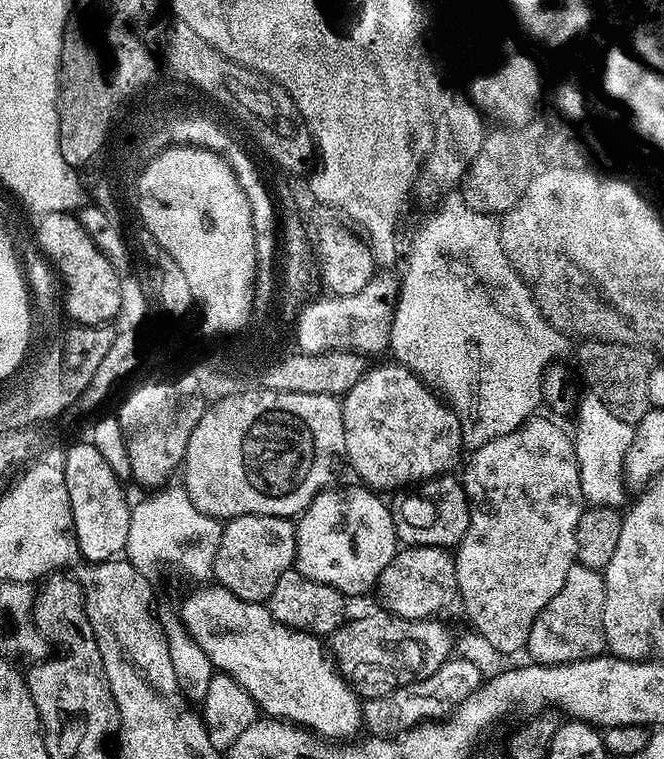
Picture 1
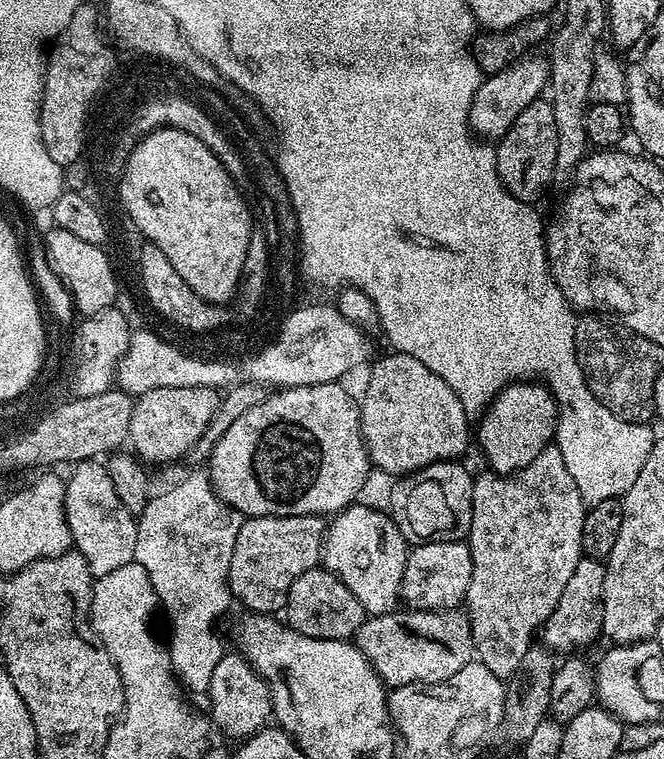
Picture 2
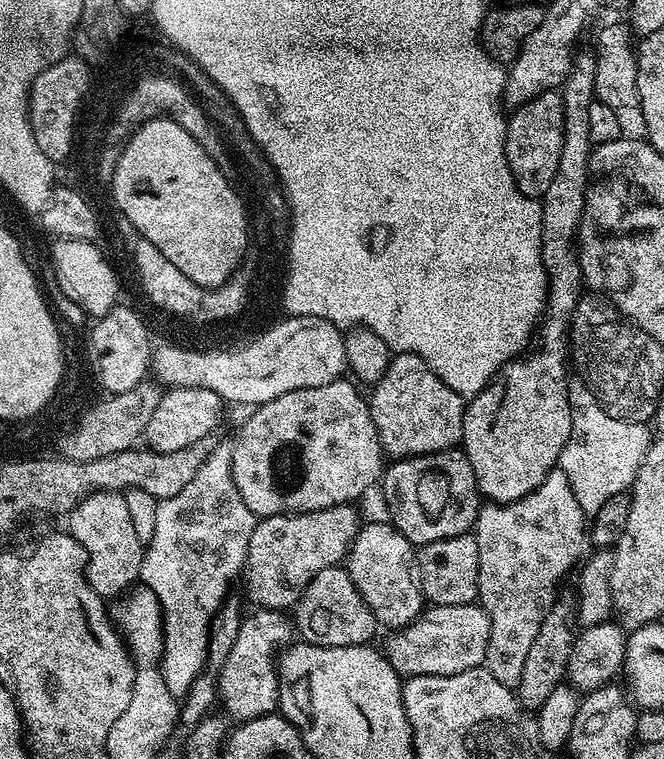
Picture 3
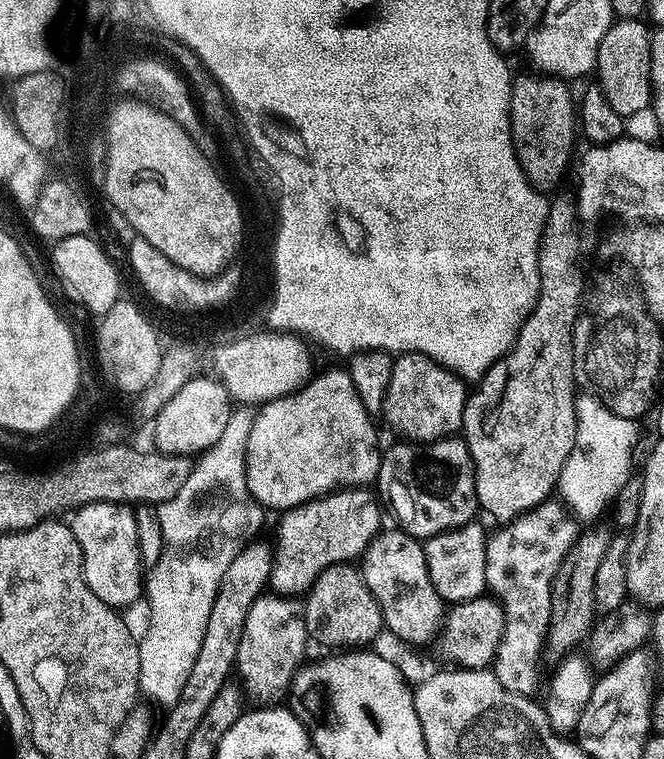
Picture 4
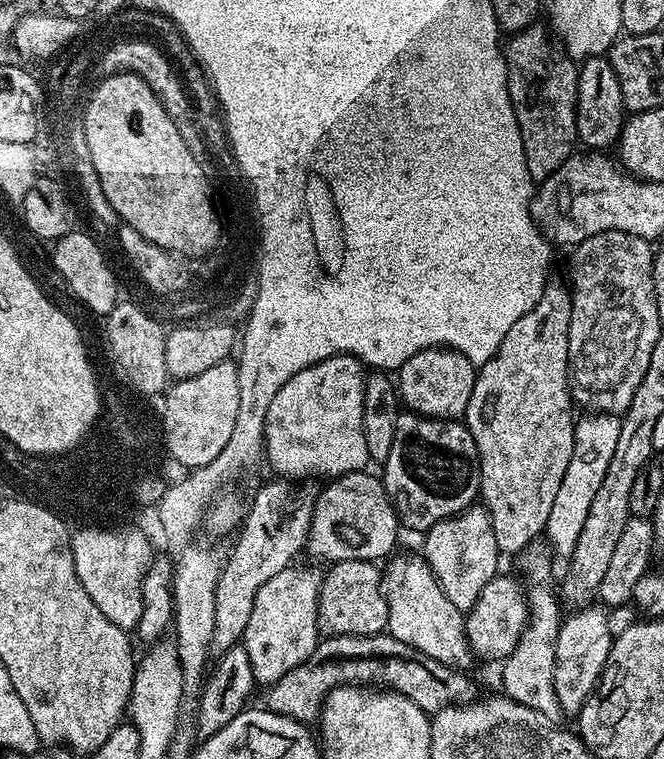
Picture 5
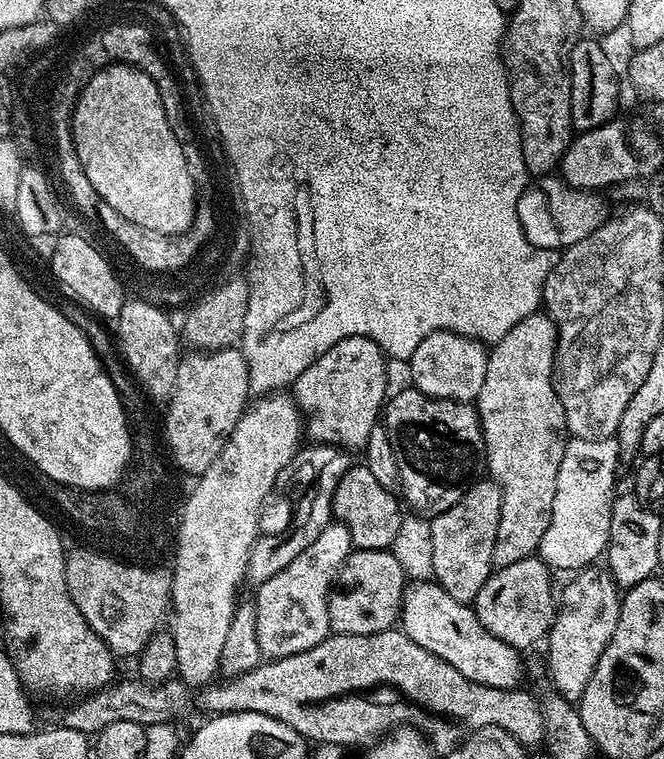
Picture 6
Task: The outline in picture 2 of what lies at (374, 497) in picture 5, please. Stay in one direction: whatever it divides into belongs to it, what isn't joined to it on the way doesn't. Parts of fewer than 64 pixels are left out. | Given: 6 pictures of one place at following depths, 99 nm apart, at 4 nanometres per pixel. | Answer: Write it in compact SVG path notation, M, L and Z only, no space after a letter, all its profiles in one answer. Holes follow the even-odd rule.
M254 516L245 519L238 532L238 542L234 544L234 558L230 560L228 585L233 597L245 604L252 614L276 614L288 603L290 588L306 570L321 563L324 550L324 533L326 520L324 516Z

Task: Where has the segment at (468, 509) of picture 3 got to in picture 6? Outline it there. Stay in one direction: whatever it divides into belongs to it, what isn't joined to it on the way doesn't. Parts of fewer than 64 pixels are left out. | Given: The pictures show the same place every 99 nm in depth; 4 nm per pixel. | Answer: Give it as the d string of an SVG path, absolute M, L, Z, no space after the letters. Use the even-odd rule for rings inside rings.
M405 386L401 392L395 392L387 397L382 409L382 425L388 432L394 454L397 456L400 471L398 488L400 492L404 491L403 503L407 507L409 504L413 513L431 518L450 510L450 506L458 503L468 493L469 486L475 484L485 471L484 431L480 428L480 415L471 403L430 398L411 386Z

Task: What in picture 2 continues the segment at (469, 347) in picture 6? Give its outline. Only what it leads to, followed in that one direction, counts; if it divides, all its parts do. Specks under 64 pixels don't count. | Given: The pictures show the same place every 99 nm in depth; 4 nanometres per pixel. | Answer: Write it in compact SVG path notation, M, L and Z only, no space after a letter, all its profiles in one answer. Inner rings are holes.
M393 351L392 356L384 356L372 368L368 376L368 385L364 388L364 397L359 397L360 429L364 435L364 445L368 451L368 459L373 469L381 468L389 472L392 478L404 478L439 460L456 460L470 444L470 418L464 413L459 398L434 374L434 370L426 370L418 358L410 358L410 354Z

